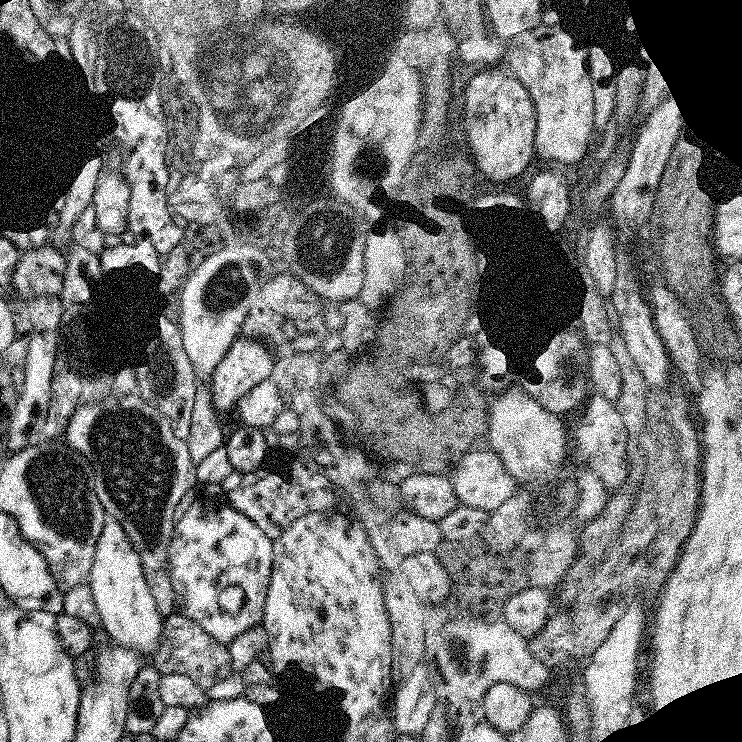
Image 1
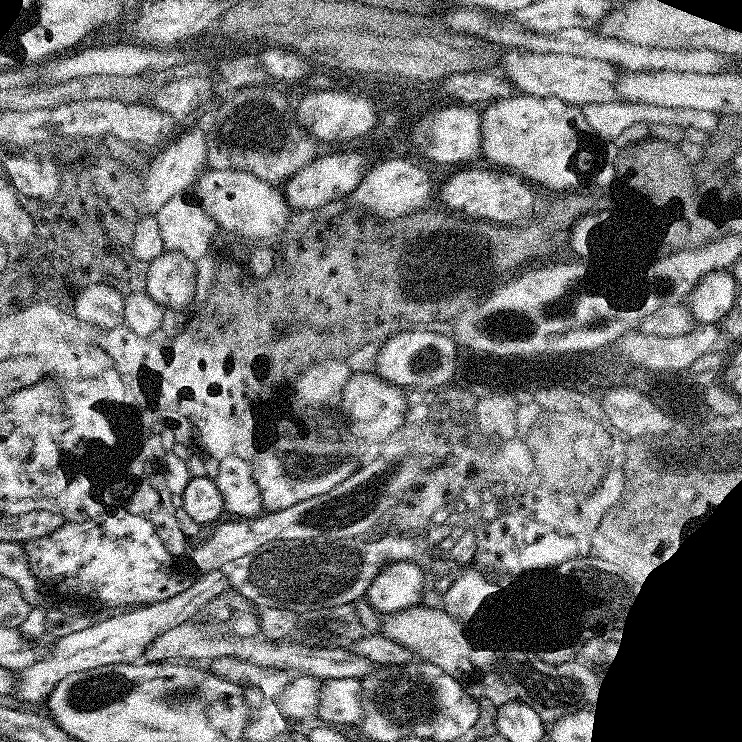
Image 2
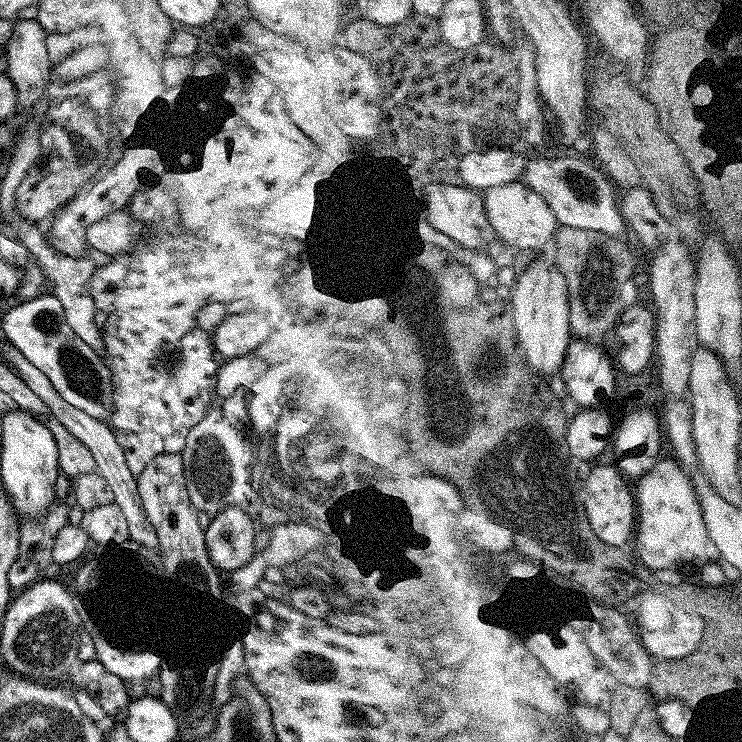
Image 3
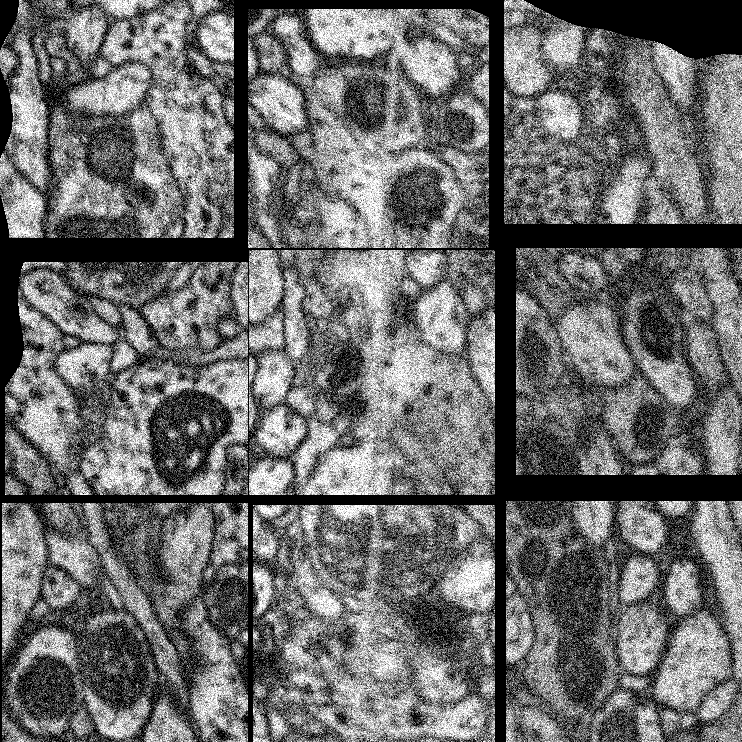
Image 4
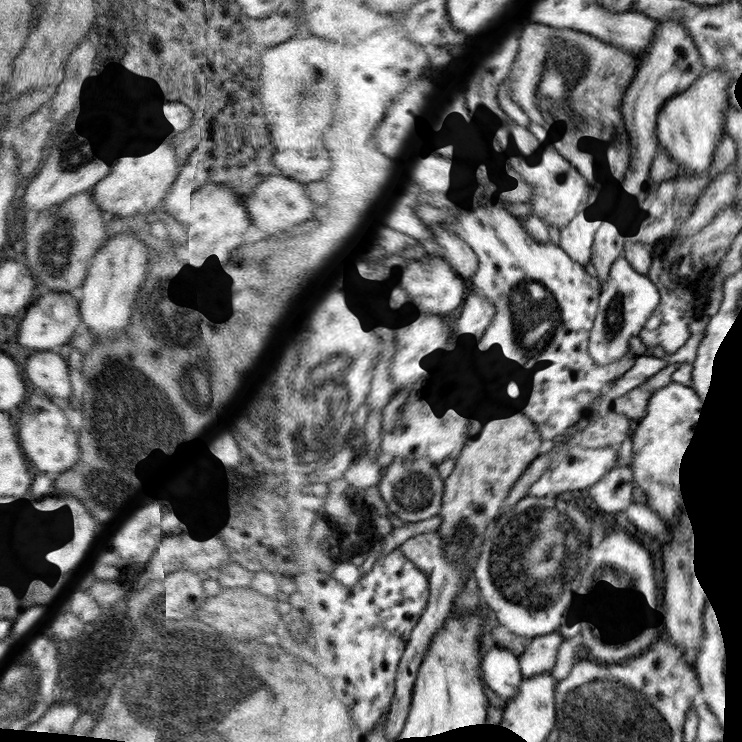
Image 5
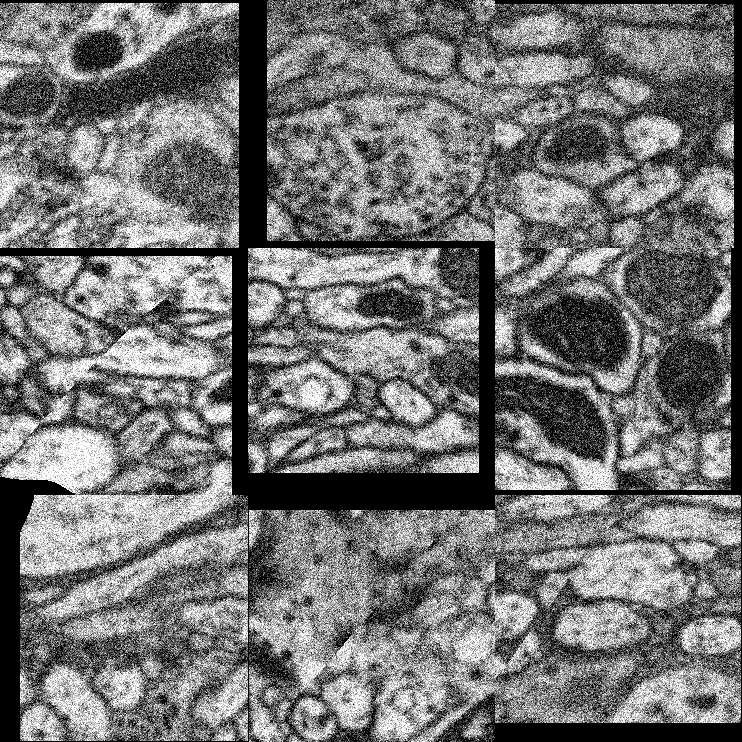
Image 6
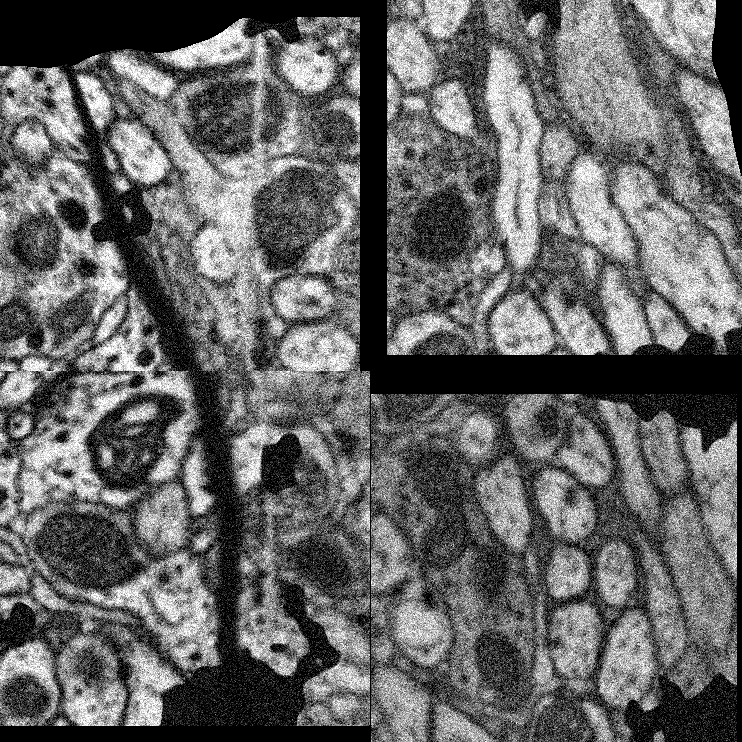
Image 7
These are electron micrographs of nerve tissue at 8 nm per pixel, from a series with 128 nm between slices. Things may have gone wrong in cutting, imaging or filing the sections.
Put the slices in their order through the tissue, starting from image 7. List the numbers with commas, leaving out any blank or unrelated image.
7, 4, 5, 3, 2, 6, 1

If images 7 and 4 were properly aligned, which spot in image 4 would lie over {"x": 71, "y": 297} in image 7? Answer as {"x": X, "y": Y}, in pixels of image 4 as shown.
{"x": 124, "y": 218}

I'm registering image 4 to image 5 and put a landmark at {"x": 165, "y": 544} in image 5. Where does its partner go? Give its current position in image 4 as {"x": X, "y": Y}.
{"x": 514, "y": 719}

